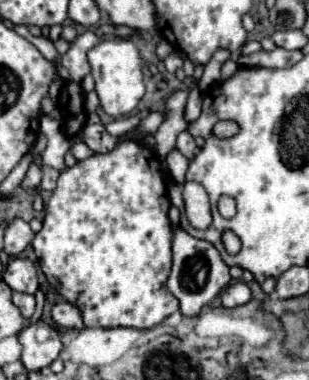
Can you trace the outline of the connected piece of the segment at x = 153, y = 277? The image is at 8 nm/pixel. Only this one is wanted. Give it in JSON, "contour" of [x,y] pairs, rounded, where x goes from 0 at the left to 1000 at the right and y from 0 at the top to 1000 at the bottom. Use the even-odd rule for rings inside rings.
{"contour":[[[133,305],[133,347],[152,358],[152,395],[133,421],[197,453],[184,495],[146,547],[139,600],[107,626],[133,711],[152,737],[178,747],[184,768],[262,816],[282,863],[495,863],[579,816],[573,784],[540,763],[560,611],[540,568],[540,489],[515,447],[508,405],[437,368],[398,368],[366,400],[307,405],[217,447],[204,432],[217,379],[210,363],[191,363],[191,332],[197,321],[165,305]]]}

